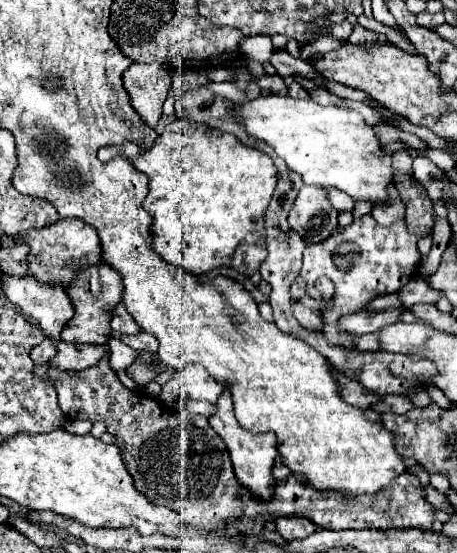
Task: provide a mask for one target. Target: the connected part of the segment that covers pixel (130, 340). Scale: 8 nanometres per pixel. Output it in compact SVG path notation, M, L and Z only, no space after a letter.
M141 331L139 335L123 335L121 341L133 347L135 351L147 351L147 353L157 353L157 347L159 347L159 341L151 333L145 333L145 331Z

